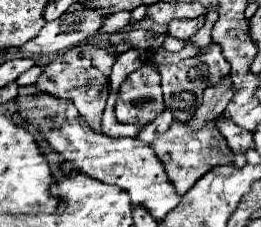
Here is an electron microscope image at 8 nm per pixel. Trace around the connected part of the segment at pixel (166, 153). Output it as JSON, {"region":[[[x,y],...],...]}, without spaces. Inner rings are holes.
{"region":[[[173,120],[169,130],[165,134],[161,134],[159,138],[155,138],[149,146],[157,154],[159,162],[165,168],[165,174],[169,176],[169,180],[175,186],[179,196],[183,196],[211,168],[215,168],[219,164],[233,164],[233,154],[213,122],[205,122],[205,126],[201,130],[193,132],[193,130],[189,130],[187,122],[183,124],[179,120]]]}

